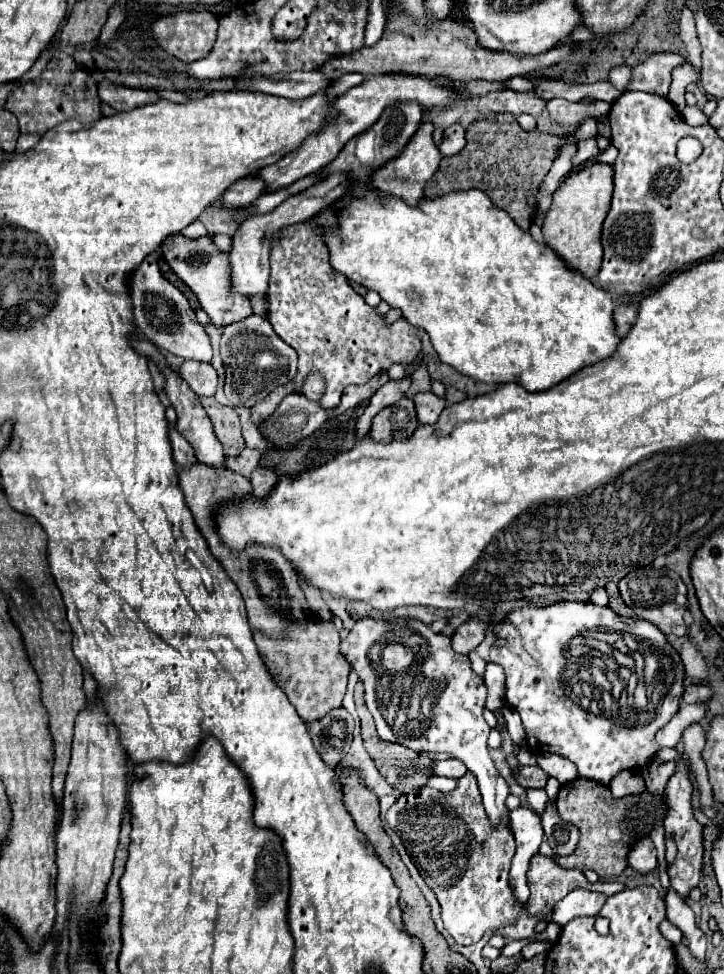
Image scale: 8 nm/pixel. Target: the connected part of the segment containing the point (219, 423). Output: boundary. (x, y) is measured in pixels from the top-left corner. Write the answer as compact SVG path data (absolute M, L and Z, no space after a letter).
M200 398L204 410L208 412L208 418L212 420L214 434L224 446L224 452L230 456L236 456L244 448L244 438L242 438L242 426L240 426L240 416L234 408L218 404L214 398Z

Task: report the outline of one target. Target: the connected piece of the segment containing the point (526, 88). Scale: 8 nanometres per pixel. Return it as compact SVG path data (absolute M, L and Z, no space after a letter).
M516 76L516 78L510 78L510 80L506 80L504 82L504 86L506 88L510 88L510 90L520 90L520 92L536 92L536 88L532 88L532 82L530 82L530 78L526 78L526 76Z

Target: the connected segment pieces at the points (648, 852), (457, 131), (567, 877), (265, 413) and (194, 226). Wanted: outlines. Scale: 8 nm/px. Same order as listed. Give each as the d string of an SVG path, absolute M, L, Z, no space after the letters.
M650 838L636 842L630 850L630 866L640 874L652 874L658 868L656 848Z
M446 128L438 150L442 152L442 156L454 156L464 148L464 144L466 144L464 128Z
M534 854L528 868L530 898L526 902L526 914L544 920L554 912L554 906L574 888L594 890L594 884L578 870L568 870L556 864L554 858Z
M288 382L288 384L284 384L284 386L278 386L274 392L270 392L262 402L258 402L254 408L252 408L252 422L262 422L264 418L268 418L272 412L274 412L274 408L280 404L280 400L284 398L284 396L288 396L290 392L294 392L294 386L292 386L292 382Z
M196 220L196 222L192 222L190 226L186 226L186 230L182 230L182 234L188 236L188 238L200 238L200 236L206 236L208 232L206 232L204 224L202 224L200 220Z

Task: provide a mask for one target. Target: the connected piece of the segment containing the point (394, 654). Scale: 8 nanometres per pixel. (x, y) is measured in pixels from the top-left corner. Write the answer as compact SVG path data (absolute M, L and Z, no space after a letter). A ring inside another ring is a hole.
M362 618L350 630L348 638L342 640L340 650L364 682L366 706L374 716L378 736L416 752L444 752L462 760L478 778L490 824L494 828L502 826L502 816L510 812L506 808L510 788L488 754L490 726L482 716L486 686L474 674L470 658L454 652L450 638L434 634L430 626L412 618ZM384 638L398 640L390 642Z

